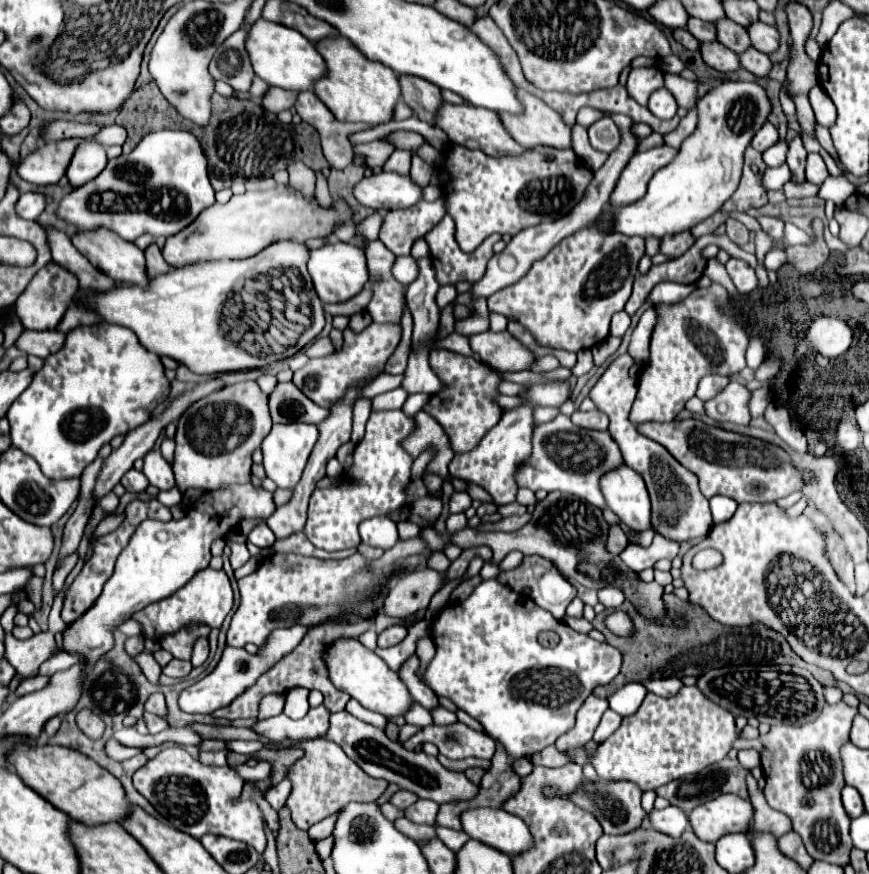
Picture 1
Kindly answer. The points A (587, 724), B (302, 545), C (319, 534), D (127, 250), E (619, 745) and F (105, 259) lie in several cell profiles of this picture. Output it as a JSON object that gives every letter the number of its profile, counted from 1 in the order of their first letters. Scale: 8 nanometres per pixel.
{"A":1,"B":2,"C":3,"D":4,"E":5,"F":4}

